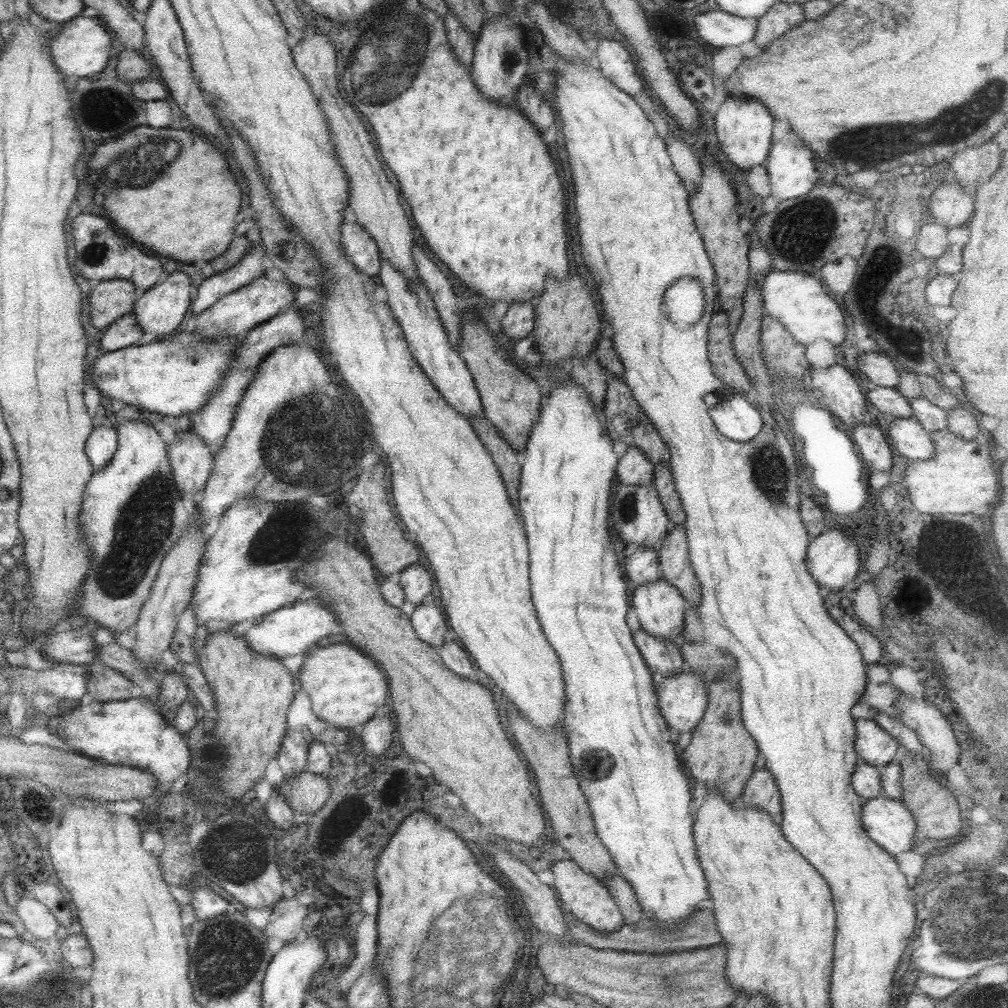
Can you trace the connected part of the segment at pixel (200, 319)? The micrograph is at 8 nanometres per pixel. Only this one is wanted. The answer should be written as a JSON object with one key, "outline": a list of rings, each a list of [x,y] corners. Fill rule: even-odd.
{"outline":[[[265,275],[259,276],[236,291],[228,292],[227,295],[211,304],[209,308],[195,315],[193,332],[202,339],[211,340],[218,340],[224,336],[233,336],[234,338],[241,336],[249,328],[273,318],[285,304],[291,304],[294,287],[287,279],[275,281],[267,279]]]}

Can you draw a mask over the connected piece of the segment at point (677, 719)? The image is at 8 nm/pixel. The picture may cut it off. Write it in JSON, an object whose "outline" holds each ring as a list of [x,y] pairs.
{"outline":[[[684,669],[674,676],[667,676],[654,688],[660,714],[675,738],[680,733],[692,732],[705,711],[708,691],[702,676]]]}

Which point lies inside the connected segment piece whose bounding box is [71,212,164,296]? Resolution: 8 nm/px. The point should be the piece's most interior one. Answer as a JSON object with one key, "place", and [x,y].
{"place":[101,254]}

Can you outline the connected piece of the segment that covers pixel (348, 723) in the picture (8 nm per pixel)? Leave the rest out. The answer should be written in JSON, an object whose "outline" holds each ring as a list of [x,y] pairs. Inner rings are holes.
{"outline":[[[331,642],[304,655],[299,668],[301,691],[311,703],[311,715],[332,730],[354,730],[365,724],[388,698],[388,682],[366,654],[349,644]]]}

